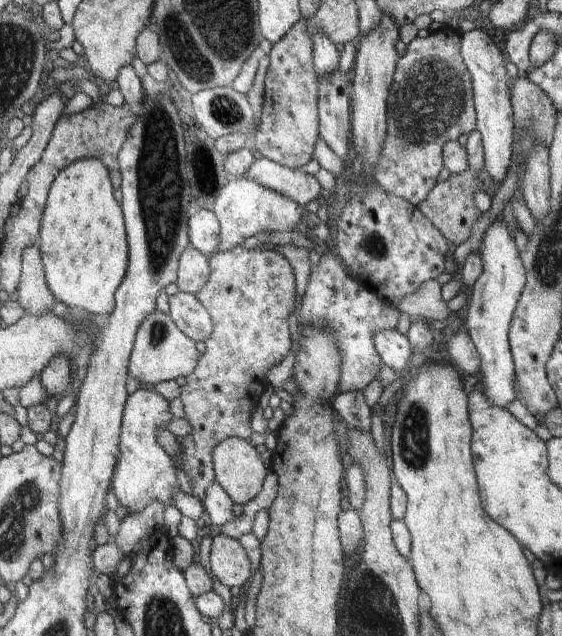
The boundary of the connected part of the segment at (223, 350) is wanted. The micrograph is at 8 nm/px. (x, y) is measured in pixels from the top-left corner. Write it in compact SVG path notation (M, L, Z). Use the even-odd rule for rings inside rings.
M236 245L232 249L218 251L216 255L210 256L208 261L211 274L208 283L196 297L211 315L214 329L210 339L205 341L206 353L200 356L198 365L186 377L186 385L180 389L184 418L190 422L191 433L178 439L183 471L192 481L194 496L200 501L204 499L206 489L215 482L213 451L216 445L229 437L250 442L251 415L268 386L264 375L268 369L282 363L292 349L288 317L299 302L292 266L282 254L274 251L272 246L266 250L255 250Z

